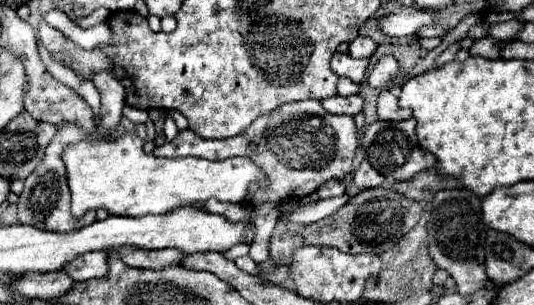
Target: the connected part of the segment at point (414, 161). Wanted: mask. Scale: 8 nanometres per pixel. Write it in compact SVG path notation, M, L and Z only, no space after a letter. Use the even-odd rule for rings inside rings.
M414 118L402 120L402 122L374 122L366 128L362 146L366 150L366 156L370 164L386 178L394 180L410 180L416 172L422 172L426 168L432 168L436 160L432 160L432 154L422 152L416 140L416 122Z

